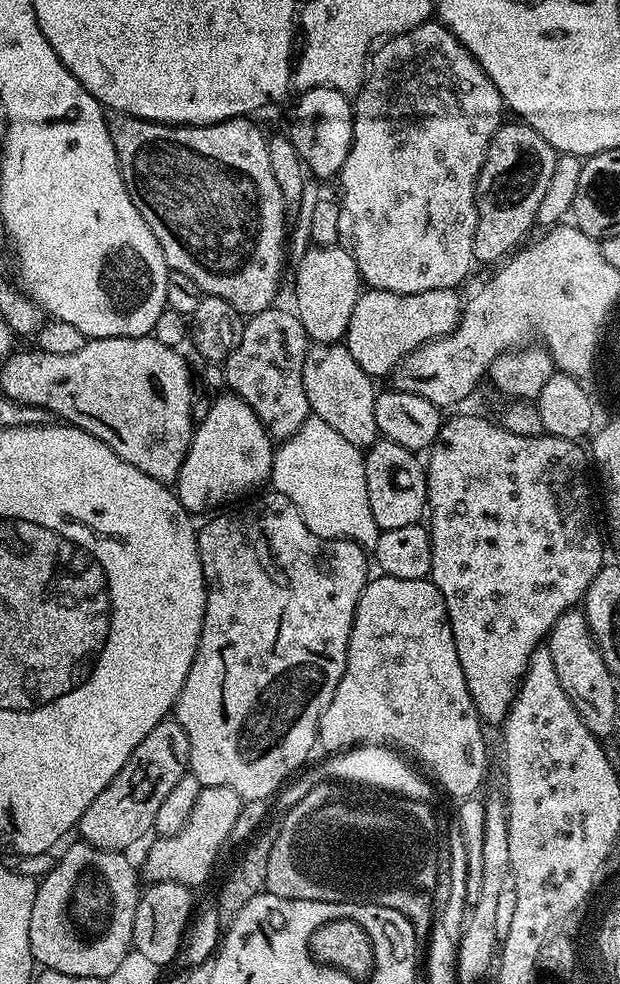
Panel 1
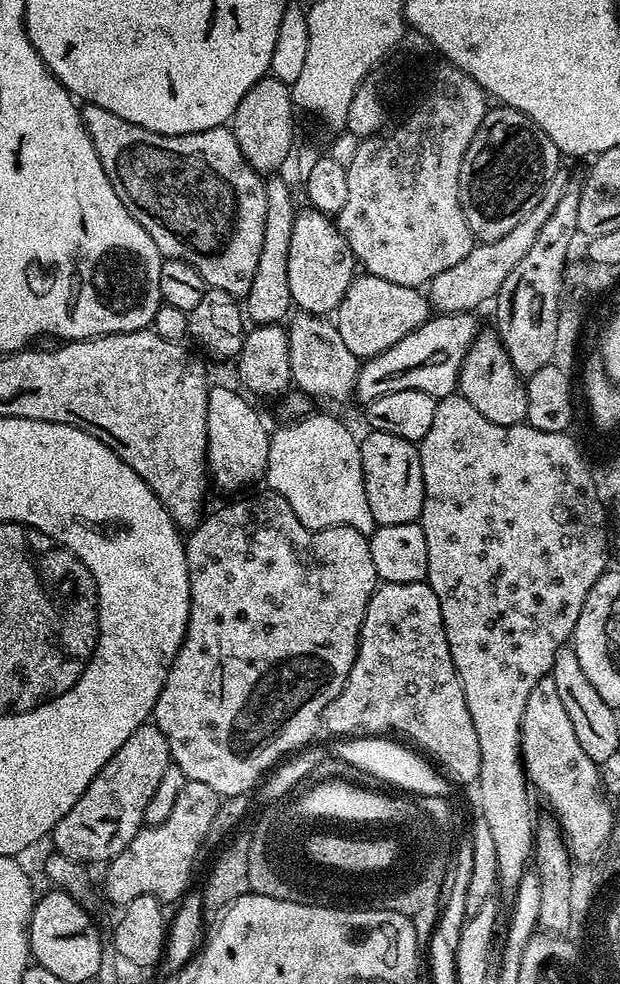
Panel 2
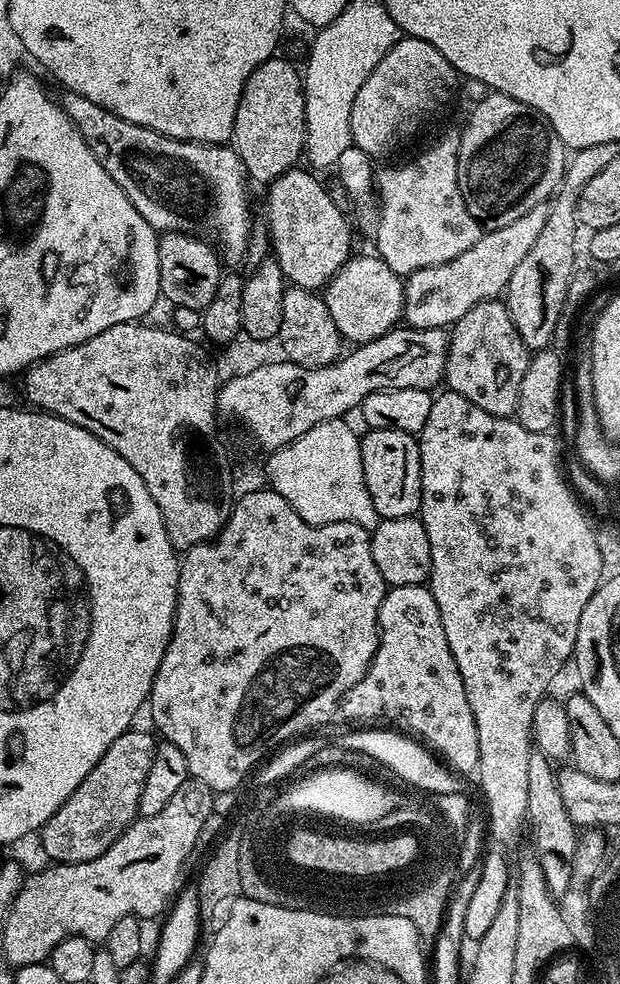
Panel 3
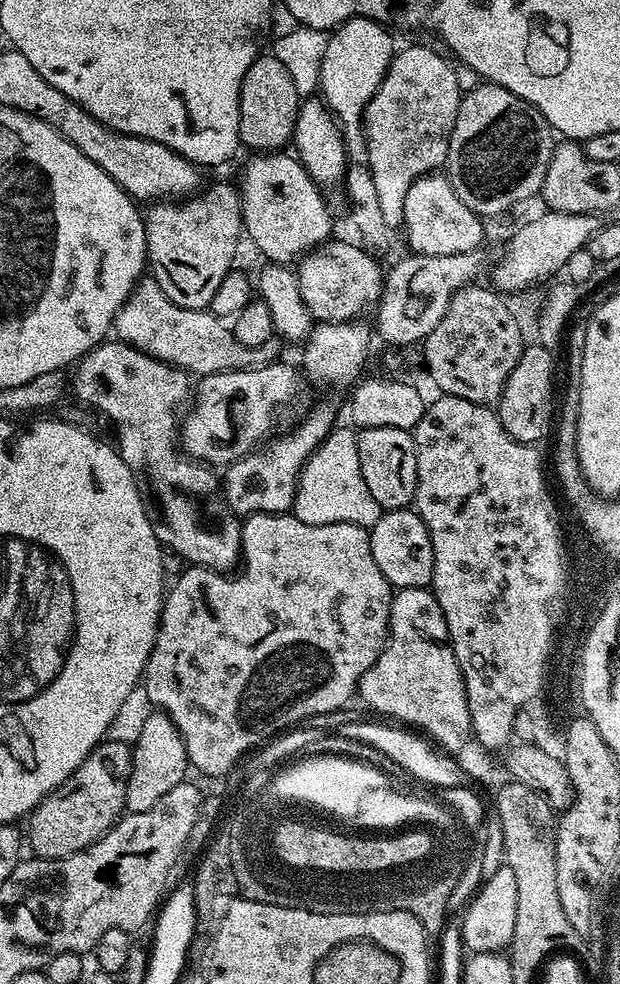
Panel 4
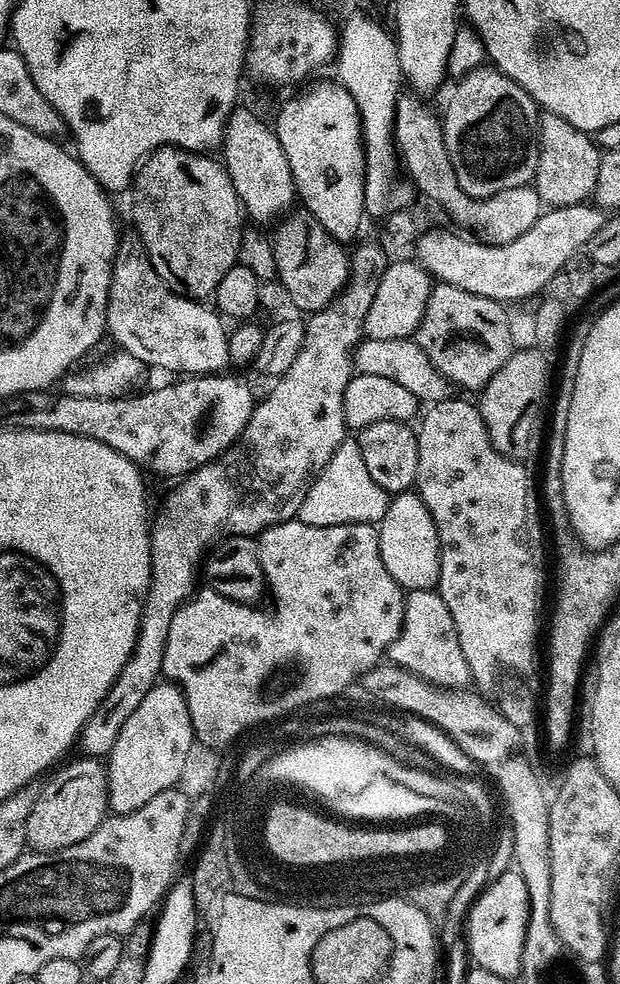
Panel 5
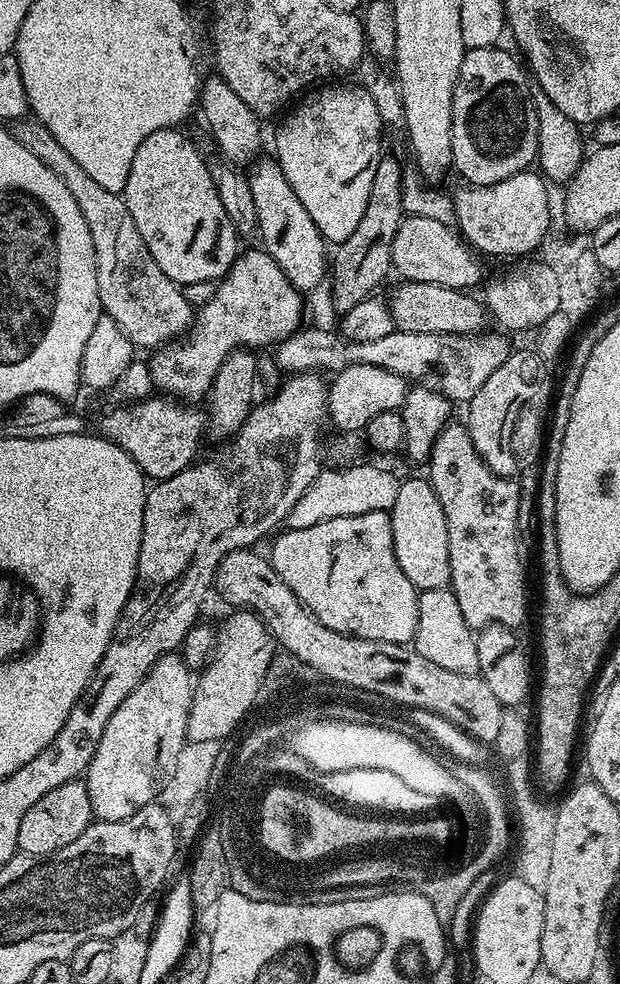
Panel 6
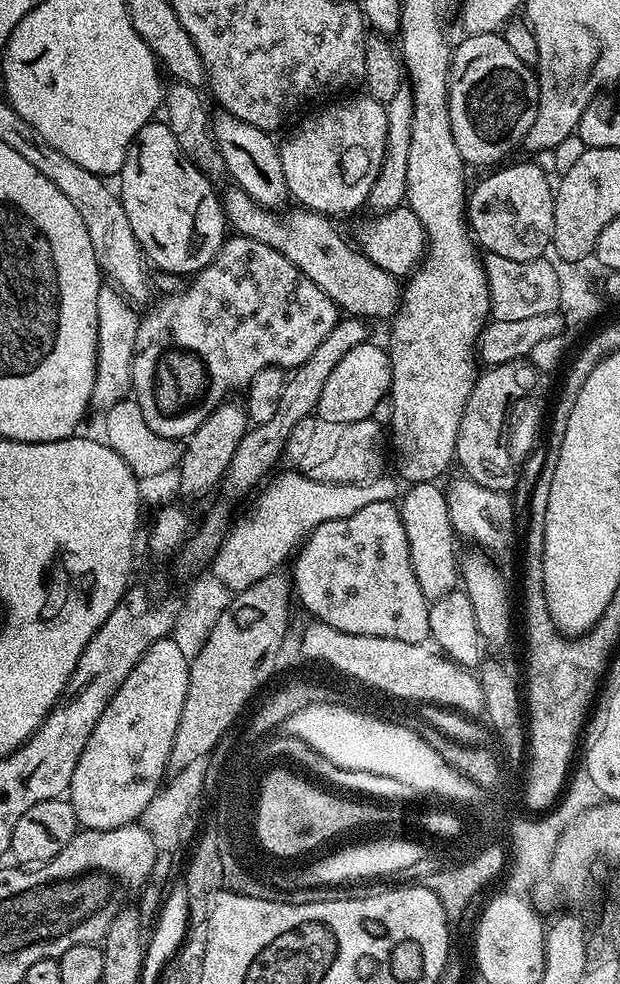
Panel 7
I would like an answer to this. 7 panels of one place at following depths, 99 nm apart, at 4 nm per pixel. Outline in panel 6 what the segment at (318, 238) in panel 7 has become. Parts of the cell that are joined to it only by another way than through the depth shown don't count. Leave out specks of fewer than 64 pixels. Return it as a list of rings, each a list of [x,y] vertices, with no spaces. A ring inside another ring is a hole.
[[[413,280],[400,282],[400,285],[393,290],[390,311],[393,325],[401,332],[453,332],[462,336],[468,333],[479,333],[485,327],[484,318],[486,320],[485,305],[479,299],[476,301],[467,291],[438,286],[434,282],[414,282]]]

